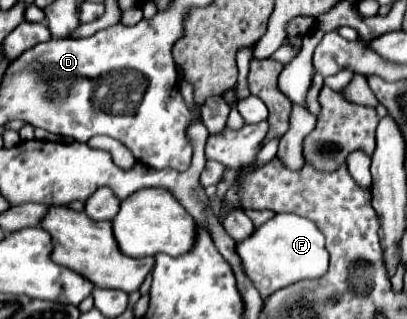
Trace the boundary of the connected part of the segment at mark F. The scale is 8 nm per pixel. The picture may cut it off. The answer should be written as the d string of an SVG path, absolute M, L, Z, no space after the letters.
M276 213L270 221L256 227L254 235L246 237L244 243L236 243L236 253L244 273L262 297L300 279L320 277L328 269L328 251L322 233L312 221L294 213Z

